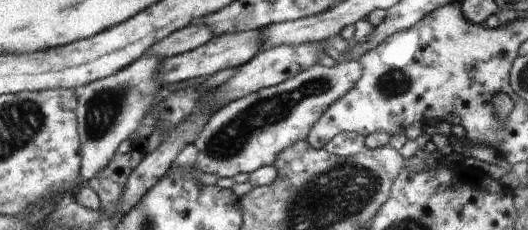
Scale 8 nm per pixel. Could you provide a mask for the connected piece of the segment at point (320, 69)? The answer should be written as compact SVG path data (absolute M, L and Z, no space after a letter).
M359 60L332 67L316 63L276 86L264 87L229 102L208 120L194 140L198 150L195 167L218 178L232 178L240 172L250 174L257 168L274 165L282 150L304 140L324 110L354 88L362 72Z

